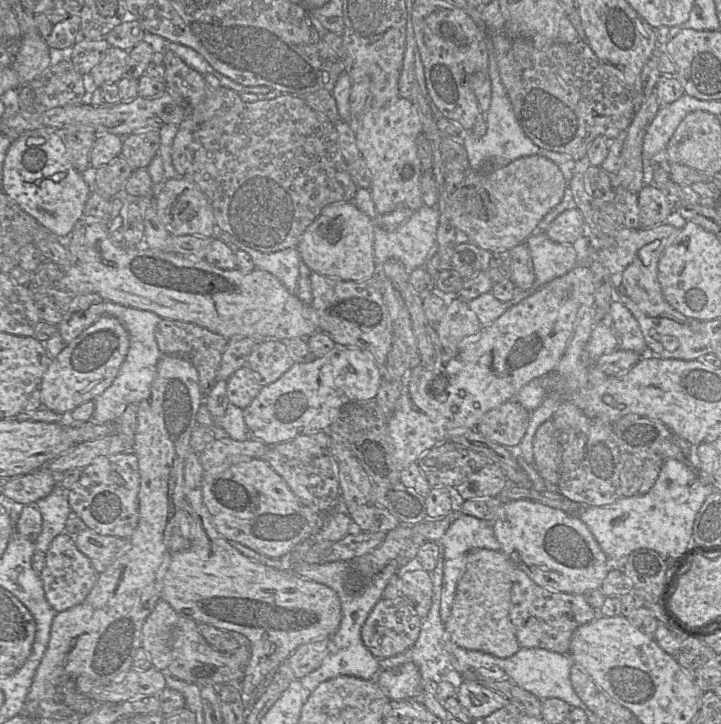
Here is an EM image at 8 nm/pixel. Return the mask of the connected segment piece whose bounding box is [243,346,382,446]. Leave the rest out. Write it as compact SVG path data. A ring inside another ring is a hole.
M336 346L328 354L310 362L294 363L275 382L263 386L251 403L243 409L243 417L251 438L267 446L327 430L341 409L353 401L374 399L382 381L382 368L372 355L358 347Z

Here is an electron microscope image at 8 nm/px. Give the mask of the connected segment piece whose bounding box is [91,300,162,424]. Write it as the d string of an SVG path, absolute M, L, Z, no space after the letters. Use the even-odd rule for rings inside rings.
M106 300L103 303L104 315L115 317L127 329L130 346L114 381L94 399L94 412L91 421L97 424L113 423L129 404L139 404L149 395L162 356L155 339L155 329L161 320L158 315Z

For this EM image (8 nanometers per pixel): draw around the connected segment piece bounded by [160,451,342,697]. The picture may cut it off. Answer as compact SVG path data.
M190 451L185 458L184 465L184 490L185 490L185 499L191 508L191 516L193 522L191 525L191 540L189 541L189 547L170 555L170 563L166 569L163 579L162 586L160 591L161 600L166 601L178 614L179 616L185 616L191 618L198 624L209 624L215 628L226 630L228 632L237 632L244 635L249 640L249 650L250 650L250 659L248 665L244 671L242 678L239 680L239 690L244 697L253 696L255 691L258 690L258 687L261 685L261 681L267 681L268 685L270 677L272 674L285 660L286 658L293 653L297 648L303 644L321 640L325 638L330 638L339 628L341 618L342 618L342 609L341 601L337 593L330 587L316 583L309 579L301 578L291 571L279 571L275 568L263 565L261 563L255 562L243 554L241 554L234 546L224 538L215 528L211 515L204 503L203 493L202 493L202 484L203 484L203 475L204 470L199 461L199 454L194 451Z

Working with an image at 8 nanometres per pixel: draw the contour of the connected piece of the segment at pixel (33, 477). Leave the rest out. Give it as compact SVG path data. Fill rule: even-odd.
M45 465L30 473L9 478L1 494L8 500L32 505L48 496L57 483L58 475Z

